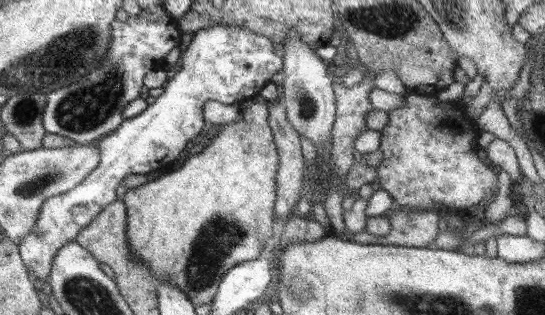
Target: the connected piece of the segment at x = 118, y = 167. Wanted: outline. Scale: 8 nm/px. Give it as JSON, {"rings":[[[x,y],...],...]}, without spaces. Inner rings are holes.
{"rings":[[[214,24],[190,34],[187,46],[181,52],[180,69],[175,72],[172,79],[165,82],[163,93],[154,99],[154,103],[148,105],[142,113],[124,120],[113,132],[98,141],[99,163],[92,173],[88,174],[78,186],[72,187],[71,190],[44,200],[37,213],[37,221],[33,229],[26,236],[20,238],[17,245],[19,255],[22,257],[27,272],[39,281],[38,285],[35,285],[35,291],[42,293],[44,297],[48,298],[51,295],[49,273],[55,251],[76,239],[82,230],[93,224],[94,219],[108,205],[116,201],[114,190],[124,178],[129,175],[143,176],[151,174],[153,171],[163,171],[165,165],[170,165],[180,155],[180,151],[186,147],[186,143],[190,139],[200,135],[200,129],[204,127],[202,125],[202,105],[206,101],[232,105],[233,103],[254,100],[264,85],[270,81],[270,77],[276,71],[282,71],[283,61],[280,61],[280,57],[276,57],[272,53],[272,43],[266,39],[266,36],[258,35],[242,26]]]}

